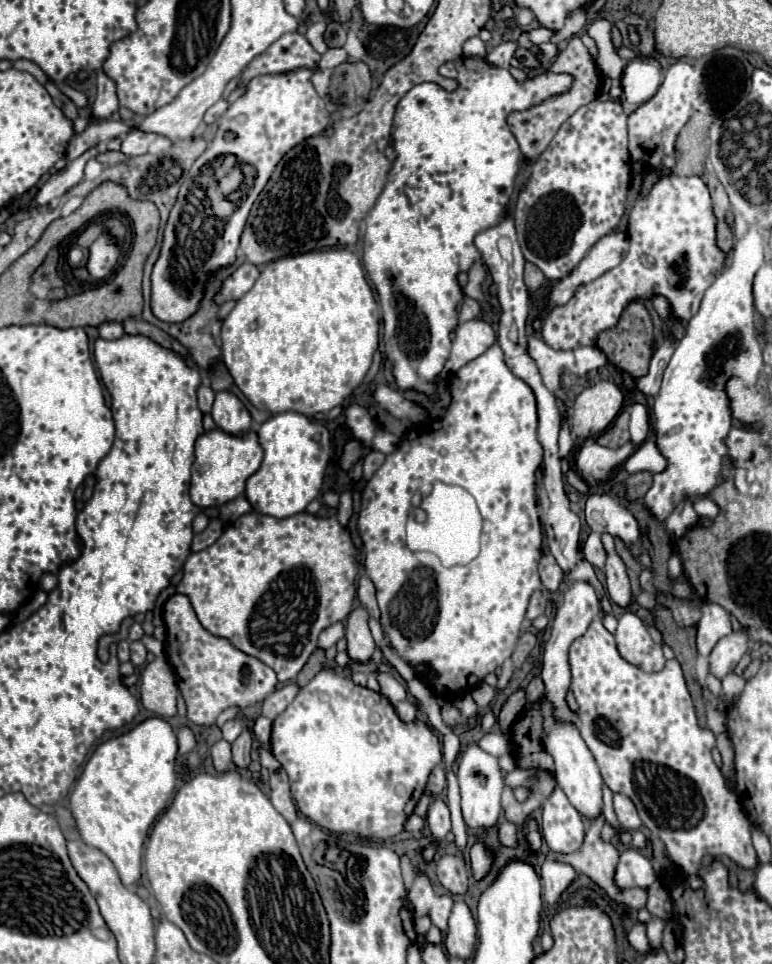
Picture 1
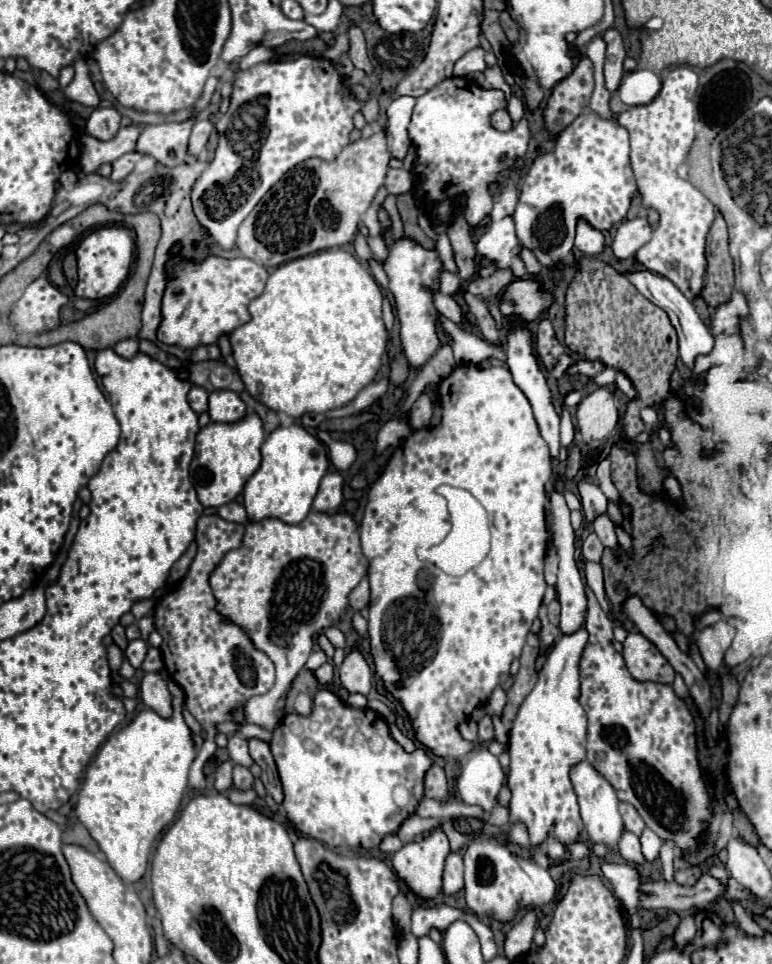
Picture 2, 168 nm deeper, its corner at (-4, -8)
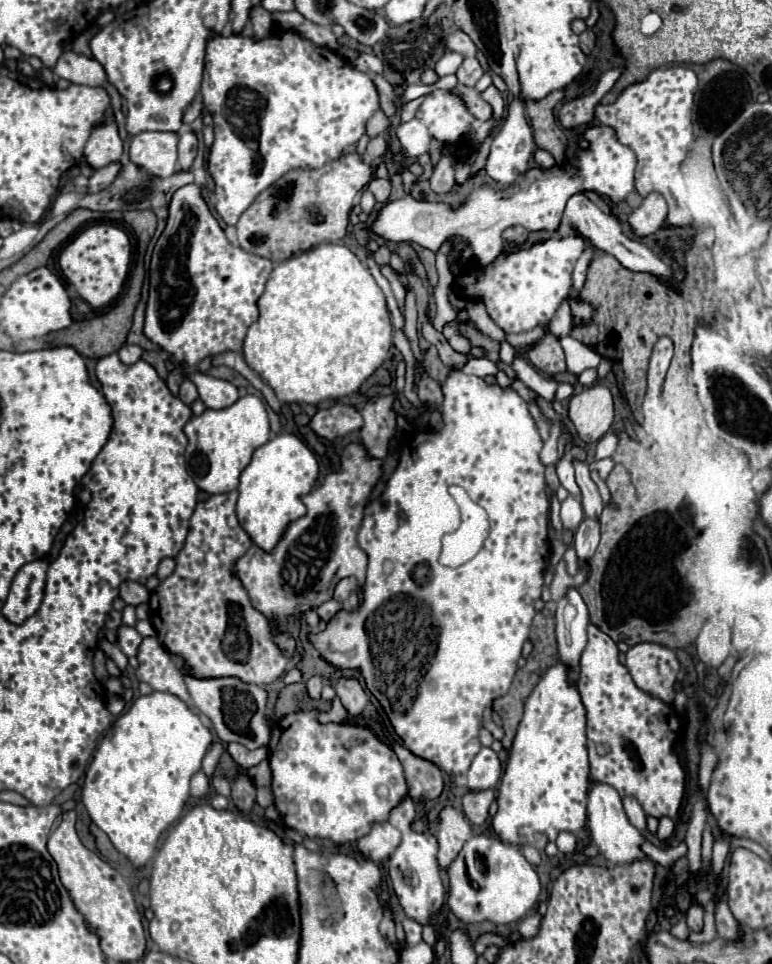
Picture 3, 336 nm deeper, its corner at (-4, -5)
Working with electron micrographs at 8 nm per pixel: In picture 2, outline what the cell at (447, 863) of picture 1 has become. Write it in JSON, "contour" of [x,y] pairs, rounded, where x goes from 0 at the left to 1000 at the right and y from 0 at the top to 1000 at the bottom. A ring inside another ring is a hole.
{"contour":[[[582,884],[574,902],[574,927],[592,927],[600,921],[600,890],[595,884]]]}

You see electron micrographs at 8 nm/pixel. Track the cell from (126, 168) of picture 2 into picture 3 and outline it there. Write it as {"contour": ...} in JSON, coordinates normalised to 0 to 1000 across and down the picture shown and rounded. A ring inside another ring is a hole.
{"contour":[[[146,167],[146,169],[126,175],[126,177],[120,179],[120,184],[115,186],[115,192],[113,192],[113,194],[115,194],[120,200],[126,200],[126,198],[141,194],[141,192],[152,186],[154,177],[157,177],[157,169],[154,169],[154,167]]]}

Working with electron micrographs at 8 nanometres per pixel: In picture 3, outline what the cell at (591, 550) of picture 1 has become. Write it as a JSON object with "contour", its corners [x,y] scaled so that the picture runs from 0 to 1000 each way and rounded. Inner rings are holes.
{"contour":[[[763,536],[753,540],[745,551],[745,572],[753,582],[763,582],[776,565],[776,540],[766,540]]]}

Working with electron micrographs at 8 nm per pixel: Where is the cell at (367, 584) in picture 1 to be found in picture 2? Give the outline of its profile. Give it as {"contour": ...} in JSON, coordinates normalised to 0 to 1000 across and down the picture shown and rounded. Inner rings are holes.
{"contour":[[[470,600],[452,616],[452,629],[457,633],[468,633],[470,629],[478,627],[478,602]]]}

